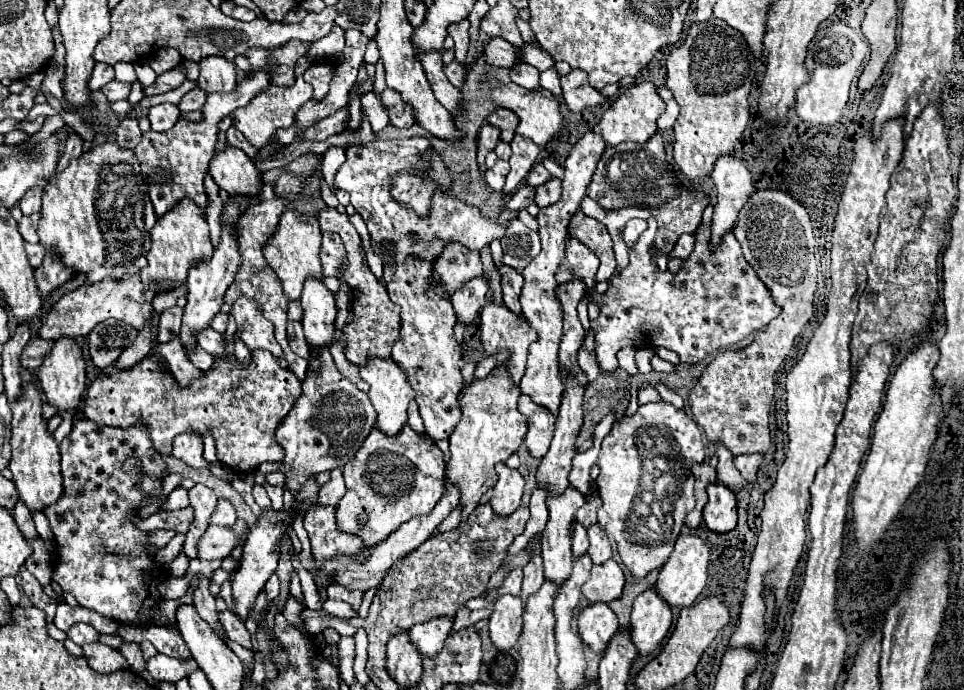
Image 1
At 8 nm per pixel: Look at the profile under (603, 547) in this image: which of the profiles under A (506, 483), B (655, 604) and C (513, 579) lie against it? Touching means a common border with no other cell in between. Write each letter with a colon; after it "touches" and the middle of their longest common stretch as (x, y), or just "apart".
A: apart
B: apart
C: apart

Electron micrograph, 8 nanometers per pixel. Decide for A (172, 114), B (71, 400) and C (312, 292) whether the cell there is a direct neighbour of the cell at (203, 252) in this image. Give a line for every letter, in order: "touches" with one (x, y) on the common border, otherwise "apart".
A: apart
B: apart
C: apart

